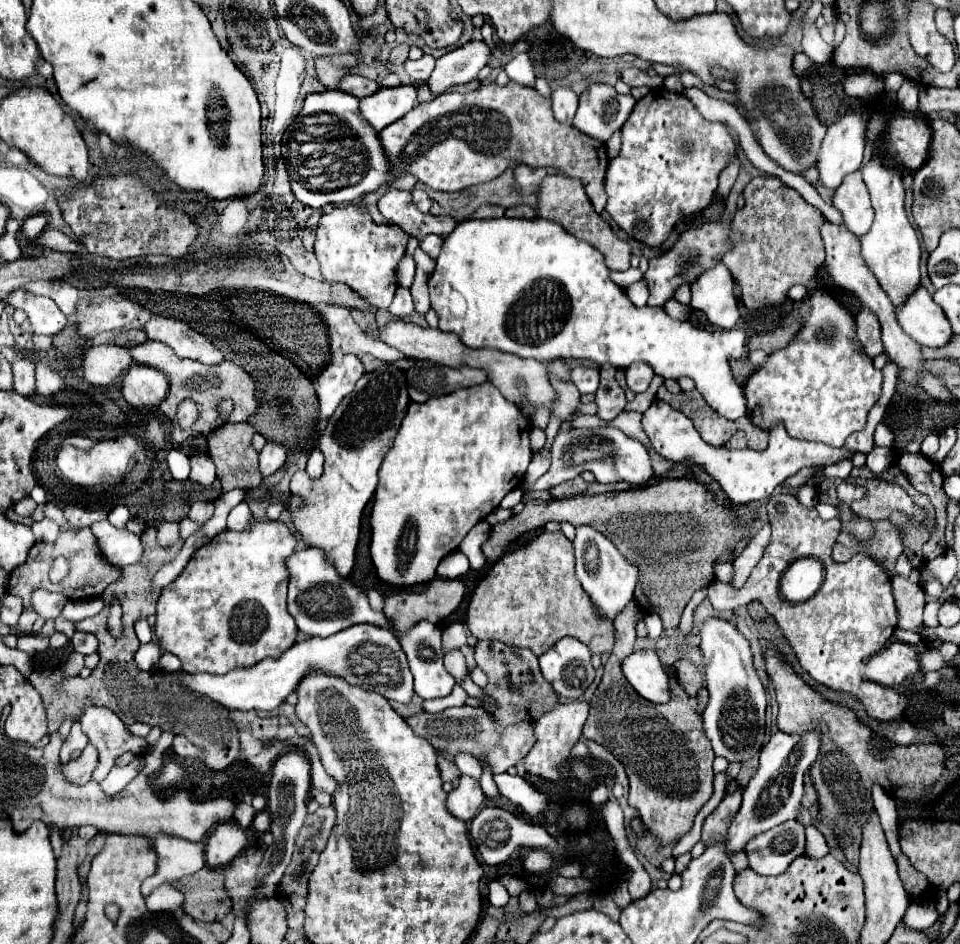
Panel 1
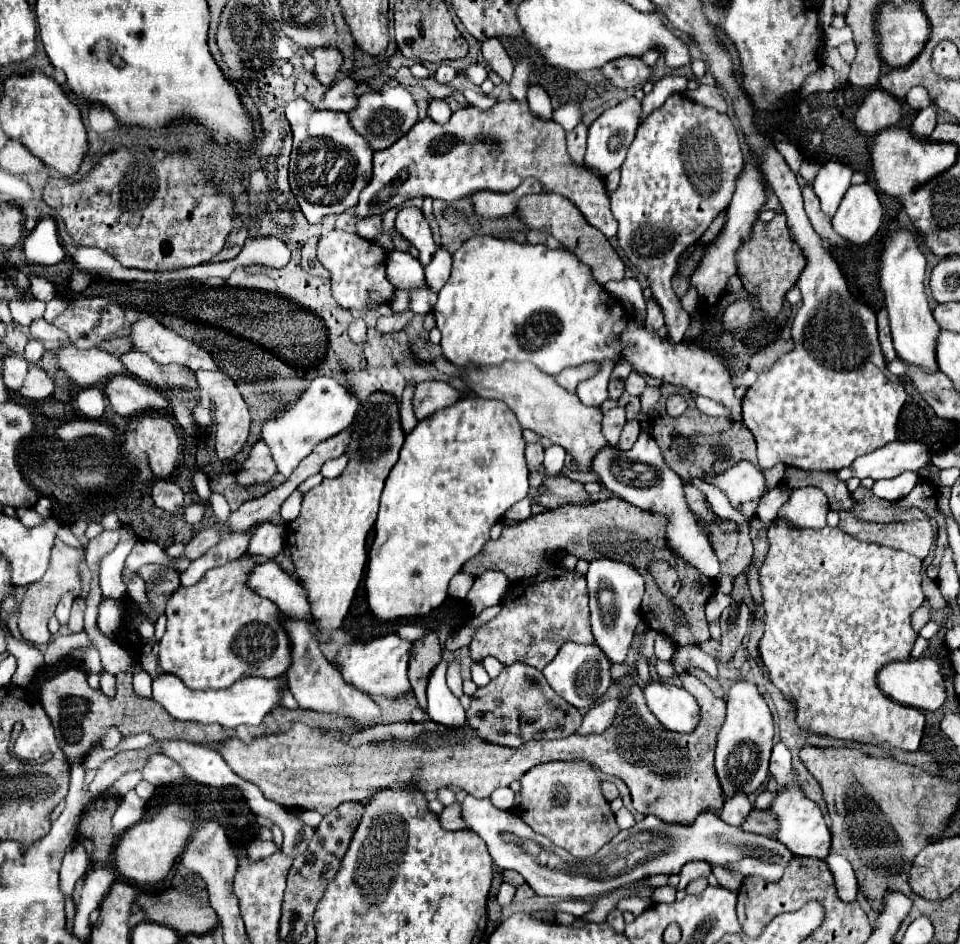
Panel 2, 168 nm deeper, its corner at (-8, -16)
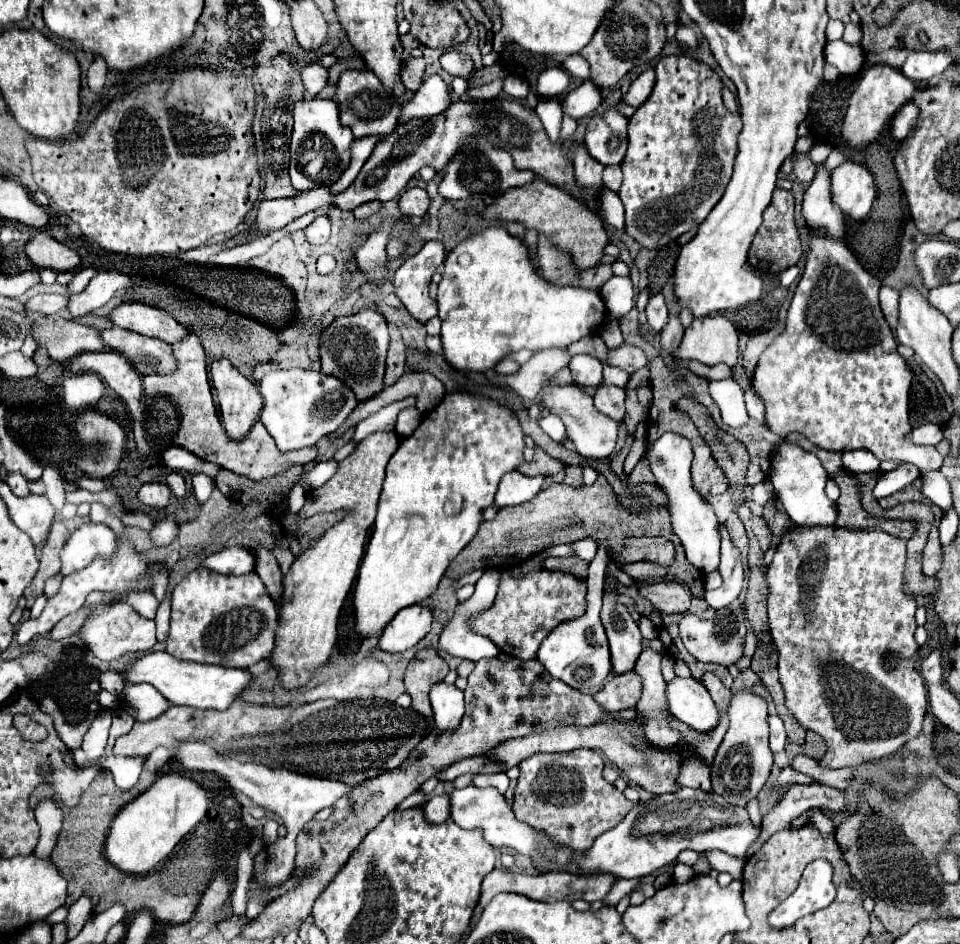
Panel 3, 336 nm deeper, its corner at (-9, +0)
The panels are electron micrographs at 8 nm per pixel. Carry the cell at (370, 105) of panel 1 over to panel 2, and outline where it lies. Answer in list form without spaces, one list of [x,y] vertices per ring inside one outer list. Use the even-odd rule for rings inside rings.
[[[395,86],[395,88],[383,88],[381,92],[363,94],[359,98],[359,106],[349,112],[349,120],[351,120],[351,126],[369,140],[373,150],[385,150],[391,144],[395,144],[401,136],[405,136],[419,118],[417,118],[417,106],[411,94],[403,86]]]

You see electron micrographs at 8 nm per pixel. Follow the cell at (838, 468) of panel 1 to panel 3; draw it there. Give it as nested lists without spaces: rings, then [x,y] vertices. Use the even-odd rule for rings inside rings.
[[[850,450],[842,454],[842,464],[852,474],[868,474],[880,470],[880,460],[868,450]]]

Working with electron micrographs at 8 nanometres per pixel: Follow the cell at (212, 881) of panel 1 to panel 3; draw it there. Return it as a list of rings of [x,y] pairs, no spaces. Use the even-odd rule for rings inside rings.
[[[100,770],[96,774],[96,778],[90,782],[90,788],[82,794],[82,800],[76,808],[62,806],[64,822],[62,822],[62,830],[58,834],[58,842],[56,842],[56,848],[50,856],[50,860],[56,864],[56,868],[62,872],[62,876],[68,878],[66,906],[74,904],[80,896],[78,888],[82,888],[86,882],[90,882],[92,884],[90,894],[94,898],[94,914],[100,914],[106,908],[110,908],[112,904],[120,902],[126,906],[128,912],[146,910],[156,920],[168,922],[168,924],[184,924],[192,918],[204,890],[208,888],[208,882],[212,880],[208,876],[214,876],[214,870],[216,870],[216,862],[210,862],[208,836],[204,838],[202,834],[198,836],[192,832],[176,848],[176,852],[168,858],[168,862],[164,862],[164,866],[160,866],[158,870],[154,870],[146,876],[124,874],[122,870],[114,868],[114,864],[110,864],[110,860],[106,860],[106,856],[102,852],[104,840],[108,836],[114,816],[120,812],[120,808],[124,808],[128,802],[132,802],[144,790],[148,790],[154,780],[156,780],[156,772],[144,770],[138,784],[130,792],[122,792],[114,784],[114,778],[110,776],[110,772]],[[182,858],[184,858],[184,862],[182,862]],[[186,858],[190,858],[192,862],[186,862]],[[202,884],[206,884],[206,888],[200,888]],[[198,892],[202,892],[202,894],[198,894]]]

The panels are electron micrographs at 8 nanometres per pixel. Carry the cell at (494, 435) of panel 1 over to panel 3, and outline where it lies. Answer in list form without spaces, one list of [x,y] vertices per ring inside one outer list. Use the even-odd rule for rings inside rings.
[[[448,394],[424,416],[414,434],[406,436],[386,468],[384,490],[376,514],[376,524],[360,564],[354,588],[354,620],[360,638],[380,634],[398,610],[428,598],[440,584],[448,564],[474,538],[482,522],[482,510],[494,504],[494,494],[502,474],[512,472],[524,460],[524,432],[516,416],[492,400],[470,394]]]

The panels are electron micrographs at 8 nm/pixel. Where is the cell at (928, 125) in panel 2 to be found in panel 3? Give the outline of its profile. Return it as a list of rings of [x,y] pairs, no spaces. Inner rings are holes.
[[[912,102],[904,104],[904,106],[894,114],[894,118],[892,118],[892,124],[890,124],[890,134],[892,134],[892,138],[904,140],[904,138],[908,136],[908,132],[912,130],[912,126],[916,124],[916,120],[918,120],[918,108],[916,108]]]

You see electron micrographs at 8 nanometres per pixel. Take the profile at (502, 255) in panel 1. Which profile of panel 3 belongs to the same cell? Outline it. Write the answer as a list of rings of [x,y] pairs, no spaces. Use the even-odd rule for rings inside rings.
[[[488,228],[480,234],[474,234],[470,236],[468,240],[464,240],[462,244],[458,244],[446,258],[444,262],[444,276],[442,276],[442,282],[438,284],[438,308],[440,308],[440,320],[442,320],[442,352],[444,352],[444,358],[446,362],[454,368],[454,370],[464,370],[464,372],[478,372],[478,374],[484,374],[488,370],[492,370],[502,358],[506,358],[508,354],[512,352],[518,352],[522,348],[528,348],[528,350],[540,350],[540,348],[552,348],[552,346],[570,346],[572,342],[592,334],[594,330],[600,330],[600,322],[604,324],[606,322],[606,306],[602,304],[602,298],[598,292],[594,290],[584,290],[584,288],[574,288],[574,286],[558,286],[558,284],[550,284],[546,282],[532,266],[530,262],[530,254],[528,254],[528,248],[524,246],[524,242],[520,238],[514,238],[510,236],[504,228]]]

